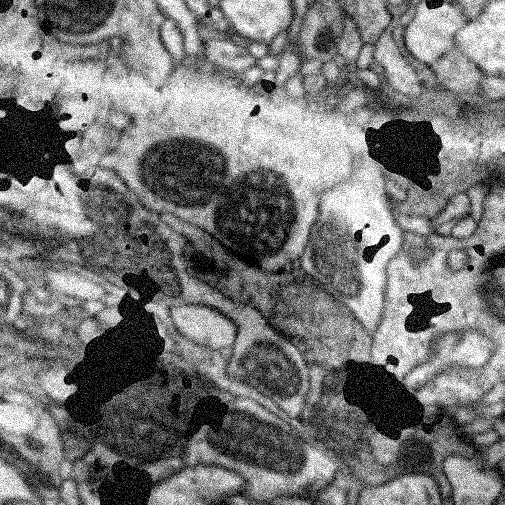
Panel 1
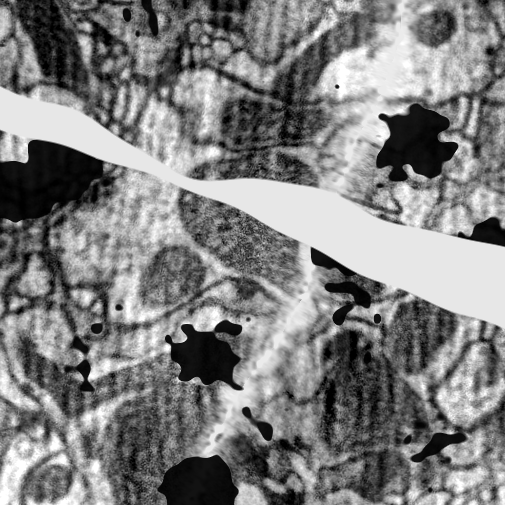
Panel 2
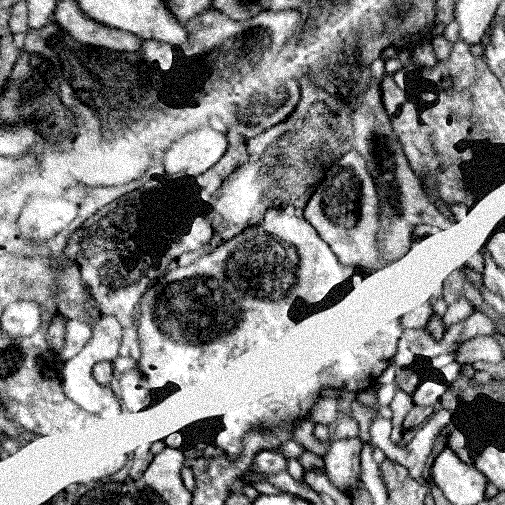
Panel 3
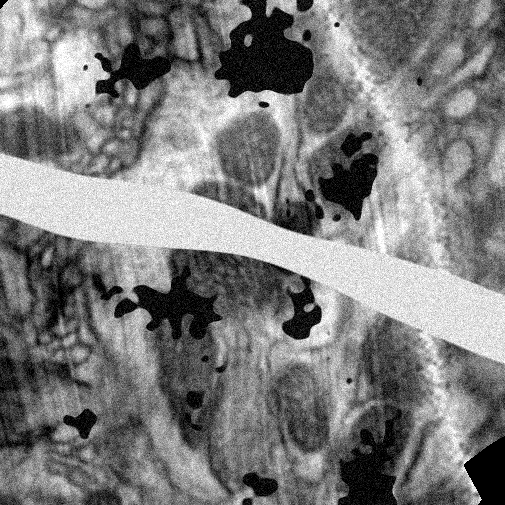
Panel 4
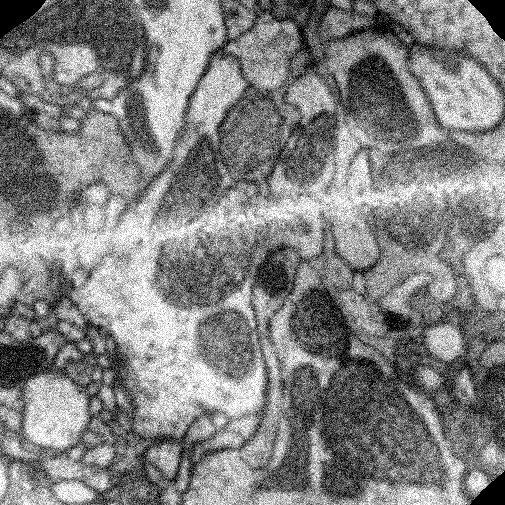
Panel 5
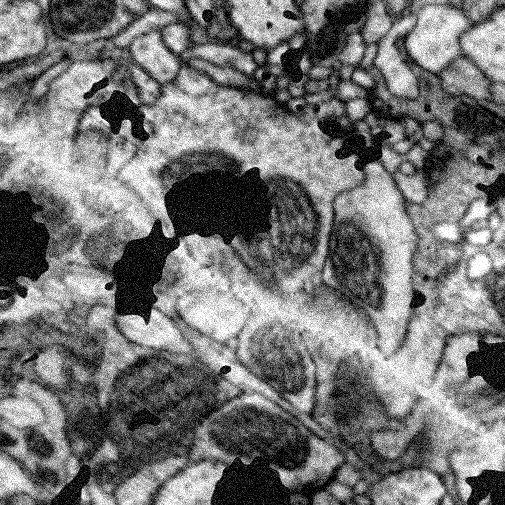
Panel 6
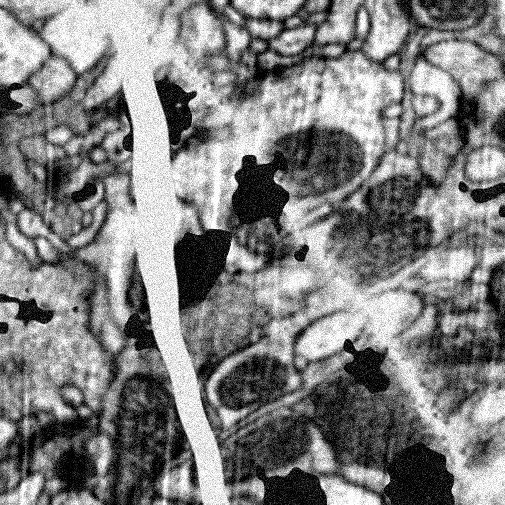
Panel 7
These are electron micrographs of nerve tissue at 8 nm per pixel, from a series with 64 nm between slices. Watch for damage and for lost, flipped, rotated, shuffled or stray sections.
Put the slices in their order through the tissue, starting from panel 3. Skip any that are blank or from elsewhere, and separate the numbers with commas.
3, 7, 1, 6, 4, 5, 2

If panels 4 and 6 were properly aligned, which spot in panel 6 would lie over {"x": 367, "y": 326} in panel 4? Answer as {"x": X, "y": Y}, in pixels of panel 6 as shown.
{"x": 191, "y": 354}

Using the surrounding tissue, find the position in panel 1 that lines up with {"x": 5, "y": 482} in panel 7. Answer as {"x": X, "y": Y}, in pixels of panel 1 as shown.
{"x": 481, "y": 467}

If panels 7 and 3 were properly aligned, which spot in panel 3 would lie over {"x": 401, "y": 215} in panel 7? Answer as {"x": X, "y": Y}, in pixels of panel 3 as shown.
{"x": 109, "y": 256}

